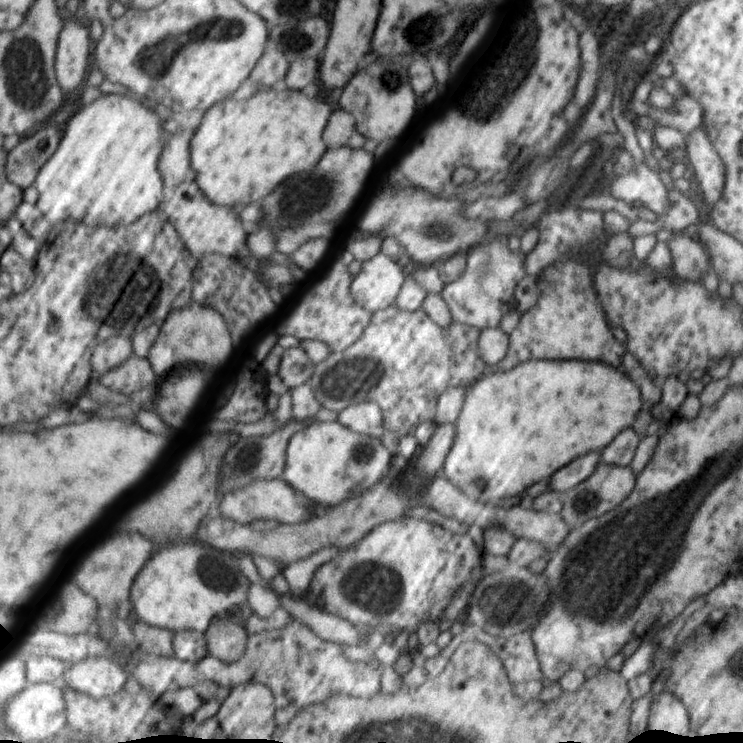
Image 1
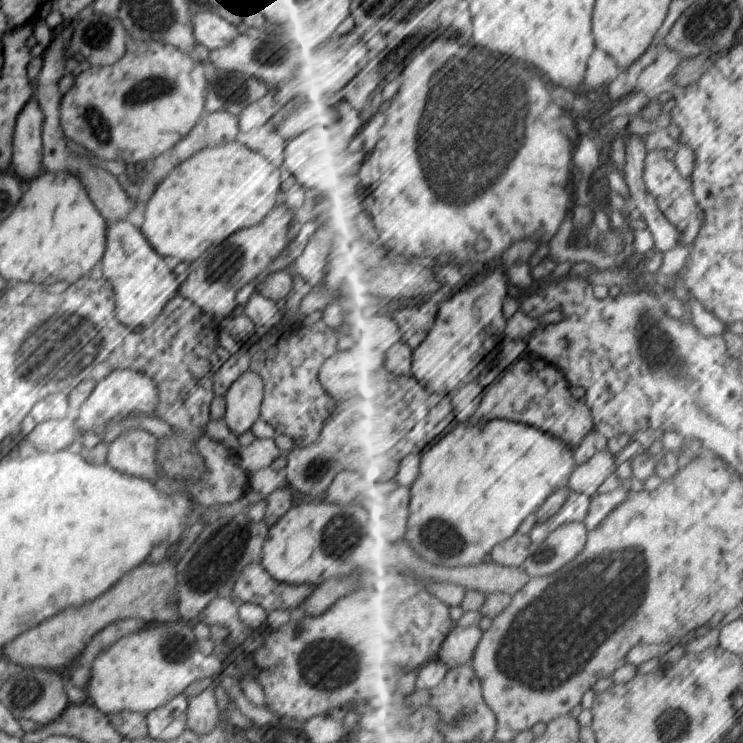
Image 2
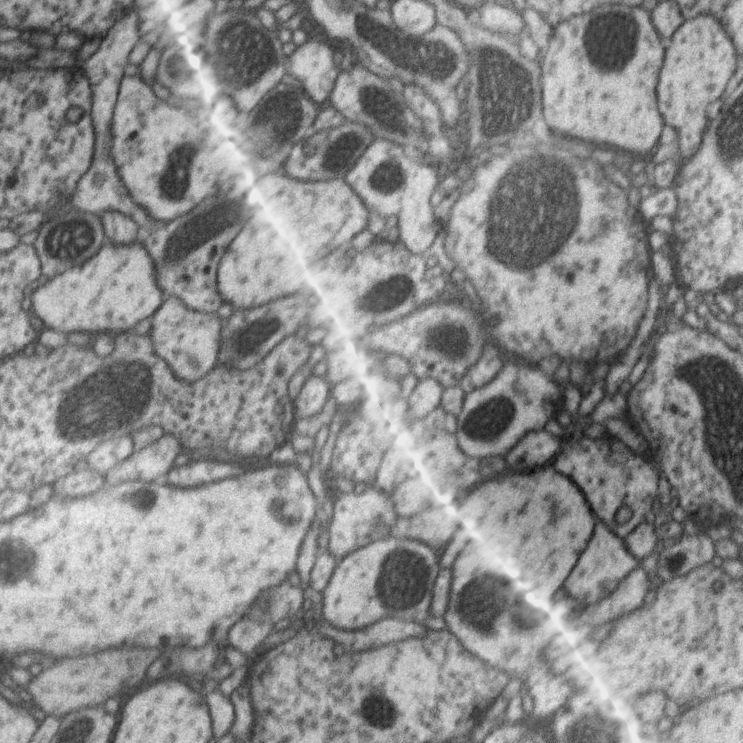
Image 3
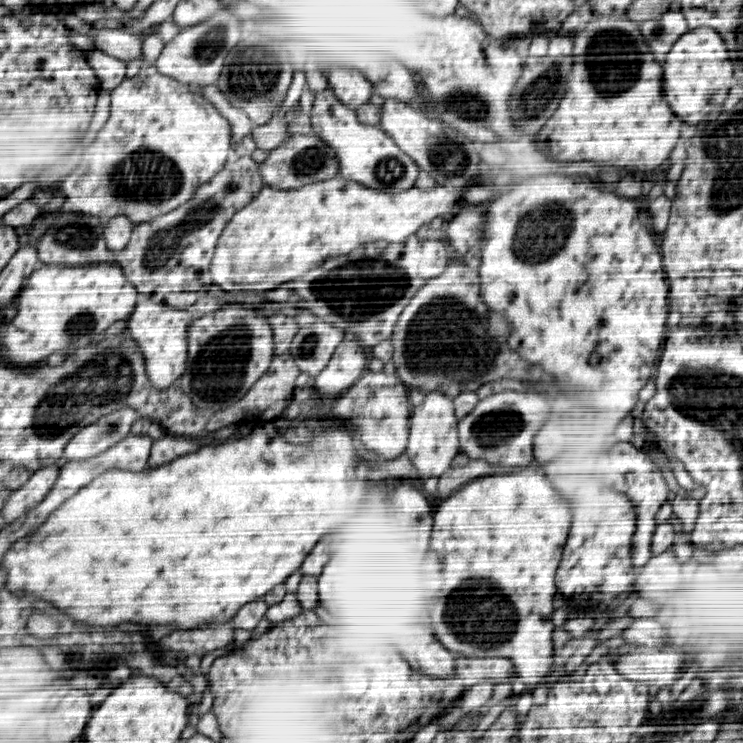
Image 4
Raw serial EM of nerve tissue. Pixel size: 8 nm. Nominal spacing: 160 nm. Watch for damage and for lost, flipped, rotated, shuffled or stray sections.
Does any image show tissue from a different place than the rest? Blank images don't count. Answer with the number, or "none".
none

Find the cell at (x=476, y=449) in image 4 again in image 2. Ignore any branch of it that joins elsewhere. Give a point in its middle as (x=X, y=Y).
(x=467, y=332)

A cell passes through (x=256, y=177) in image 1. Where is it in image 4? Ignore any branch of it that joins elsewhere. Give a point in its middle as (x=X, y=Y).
(x=283, y=234)

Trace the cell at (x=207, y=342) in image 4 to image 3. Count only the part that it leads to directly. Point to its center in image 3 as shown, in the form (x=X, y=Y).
(x=251, y=333)

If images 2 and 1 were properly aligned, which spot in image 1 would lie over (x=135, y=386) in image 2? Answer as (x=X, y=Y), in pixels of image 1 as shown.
(x=201, y=340)

